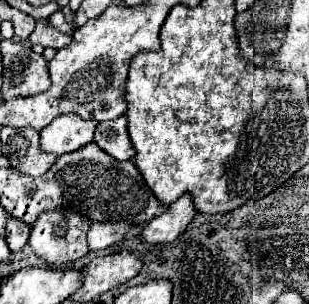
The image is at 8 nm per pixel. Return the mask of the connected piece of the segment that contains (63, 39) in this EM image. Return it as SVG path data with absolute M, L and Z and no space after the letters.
M38 20L34 32L30 34L28 40L30 40L30 44L42 44L44 48L50 46L50 48L54 48L54 50L60 50L62 46L70 44L70 36L68 36L68 34L62 34L62 32L58 32L58 30L54 30L54 28L48 24L48 20Z

